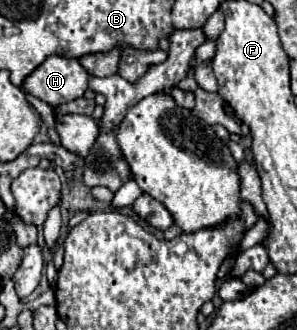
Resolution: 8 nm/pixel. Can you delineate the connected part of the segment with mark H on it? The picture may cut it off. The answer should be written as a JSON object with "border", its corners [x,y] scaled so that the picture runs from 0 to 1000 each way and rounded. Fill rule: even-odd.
{"border":[[[195,167],[162,173],[108,227],[88,233],[81,245],[81,276],[128,294],[135,306],[162,312],[168,324],[195,324],[189,348],[229,348],[229,342],[276,342],[290,348],[290,336],[310,336],[323,324],[323,312],[310,300],[283,300],[283,276],[296,270],[296,221],[276,209],[276,197],[256,179],[215,179]],[[276,294],[276,300],[263,300]],[[215,312],[215,318],[209,318]]]}

